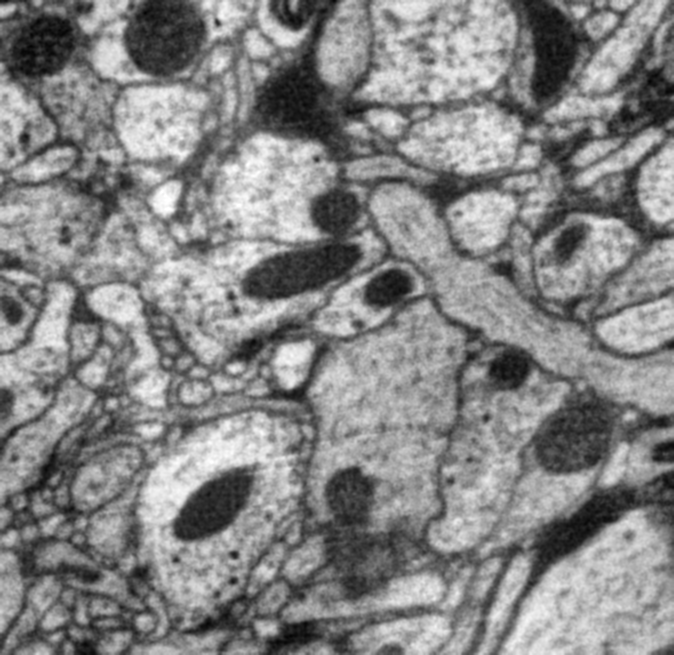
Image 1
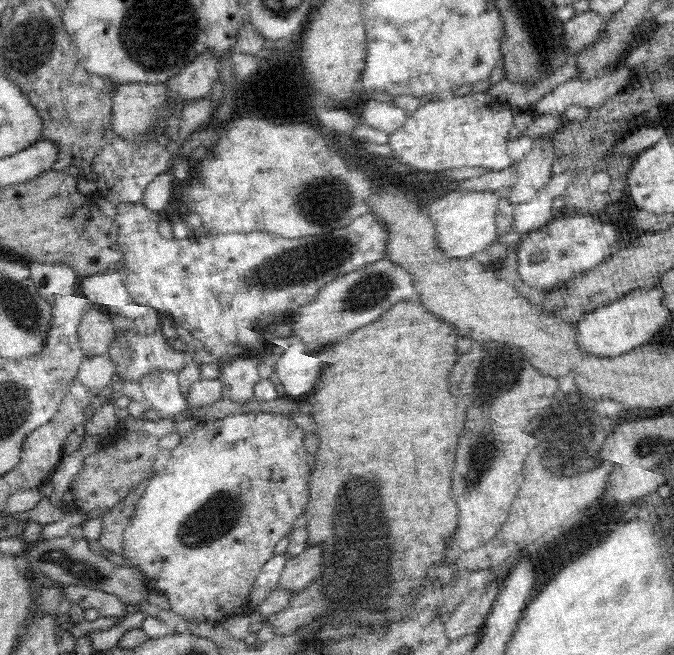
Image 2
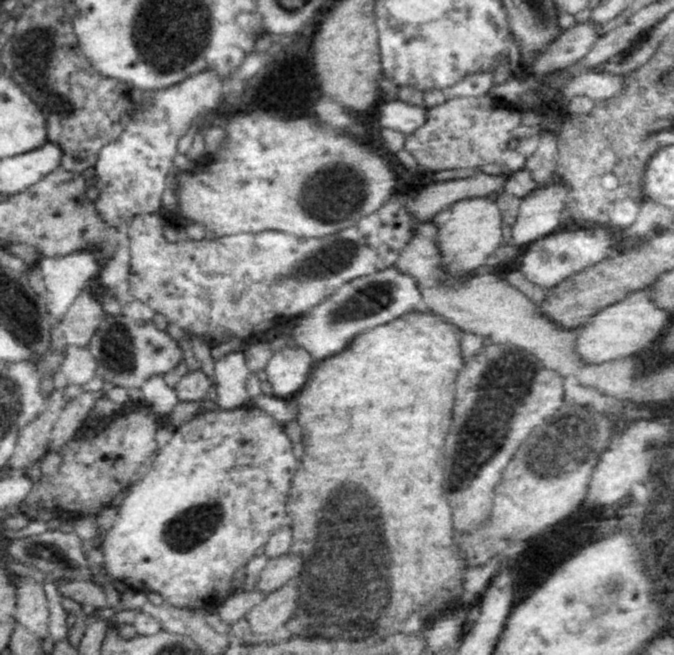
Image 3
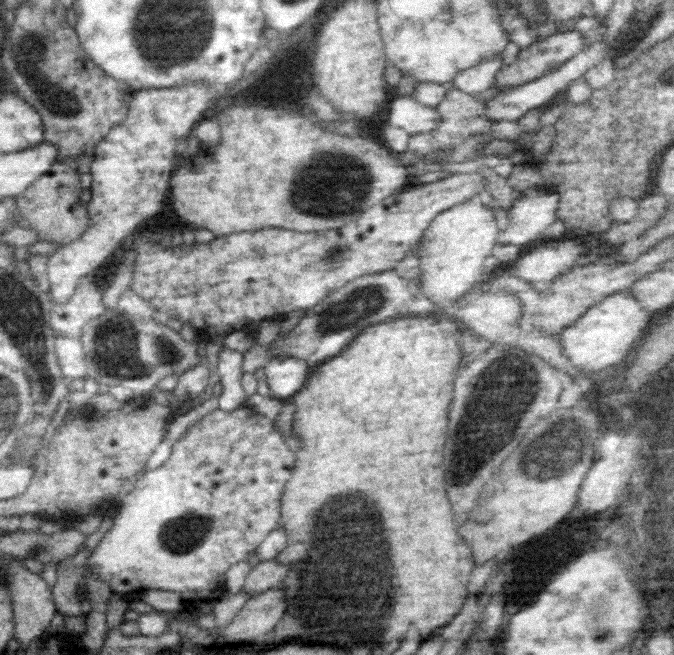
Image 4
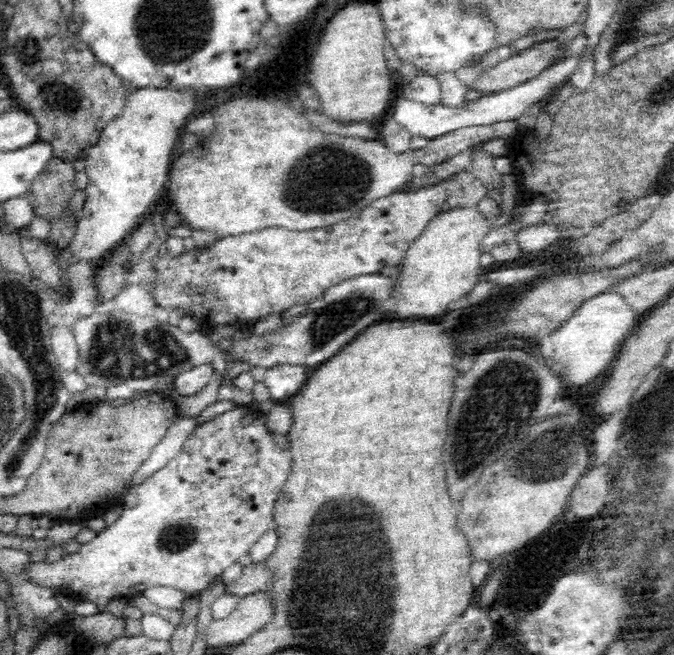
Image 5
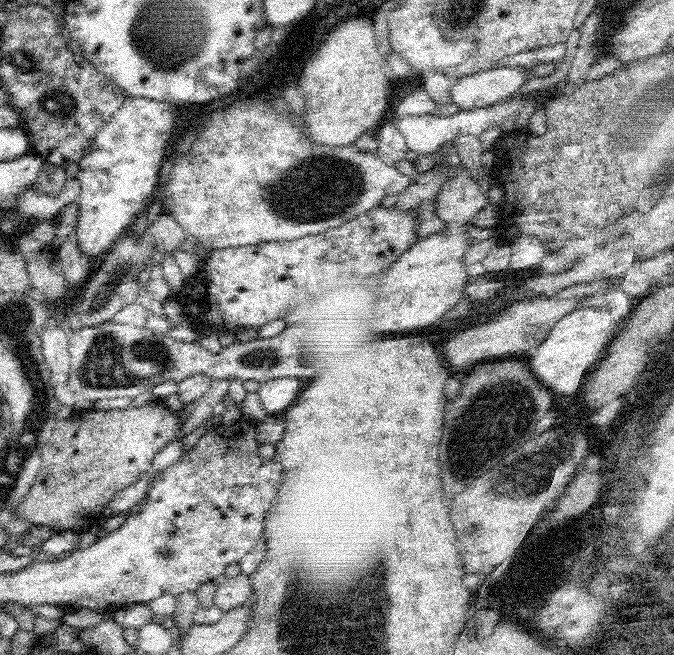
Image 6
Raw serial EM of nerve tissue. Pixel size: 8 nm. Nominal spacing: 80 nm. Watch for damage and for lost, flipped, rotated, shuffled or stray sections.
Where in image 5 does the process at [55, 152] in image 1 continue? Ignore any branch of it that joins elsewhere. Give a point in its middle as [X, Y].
[3, 175]

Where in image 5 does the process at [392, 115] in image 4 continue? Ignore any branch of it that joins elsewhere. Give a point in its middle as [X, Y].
[431, 122]

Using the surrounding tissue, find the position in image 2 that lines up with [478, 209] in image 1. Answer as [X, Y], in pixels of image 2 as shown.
[468, 206]

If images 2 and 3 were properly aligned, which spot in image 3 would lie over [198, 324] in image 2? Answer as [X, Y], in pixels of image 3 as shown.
[188, 321]

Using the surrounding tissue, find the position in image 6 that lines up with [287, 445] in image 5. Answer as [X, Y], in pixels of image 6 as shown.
[282, 456]

